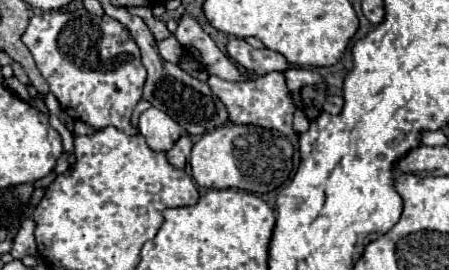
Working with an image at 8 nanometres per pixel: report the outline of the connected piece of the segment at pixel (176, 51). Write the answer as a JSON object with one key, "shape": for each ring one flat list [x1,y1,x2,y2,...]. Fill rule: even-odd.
{"shape":[[174,35,164,39,164,41,160,41,158,47,160,47,160,55,162,55,164,60,171,63,179,62,182,56,182,46]]}

